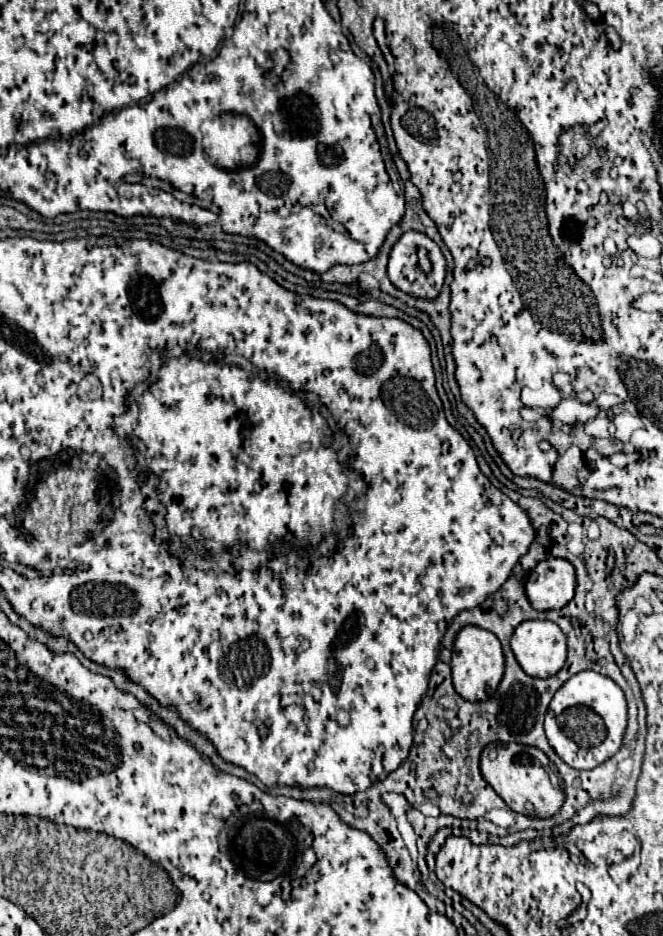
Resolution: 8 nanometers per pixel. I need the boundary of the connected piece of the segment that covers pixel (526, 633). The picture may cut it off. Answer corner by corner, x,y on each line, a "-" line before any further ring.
523,621
511,637
511,649
527,675
547,679
565,665
567,639
553,621

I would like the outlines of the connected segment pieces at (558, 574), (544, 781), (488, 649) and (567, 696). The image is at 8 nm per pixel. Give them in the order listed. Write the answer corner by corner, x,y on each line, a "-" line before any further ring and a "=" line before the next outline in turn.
545,559
529,573
525,591
537,611
563,609
575,593
575,567
567,559
=
501,743
495,745
493,757
487,755
487,747
485,747
481,755
481,775
507,803
509,809
523,813
527,817
539,817
539,819
553,817
555,813
559,813
561,805
565,803
563,779
557,767
537,747
519,745
519,743
511,743
511,745
=
475,625
463,627
455,639
451,671
453,671
453,687
463,699
473,703
487,701
497,691
505,671
505,659
503,659
503,649
499,639
491,631
485,631
=
591,669
581,671
565,681
555,693
545,715
545,733
549,745
569,767
575,769
593,769
611,759
621,749
625,731
627,701
621,687
613,679

